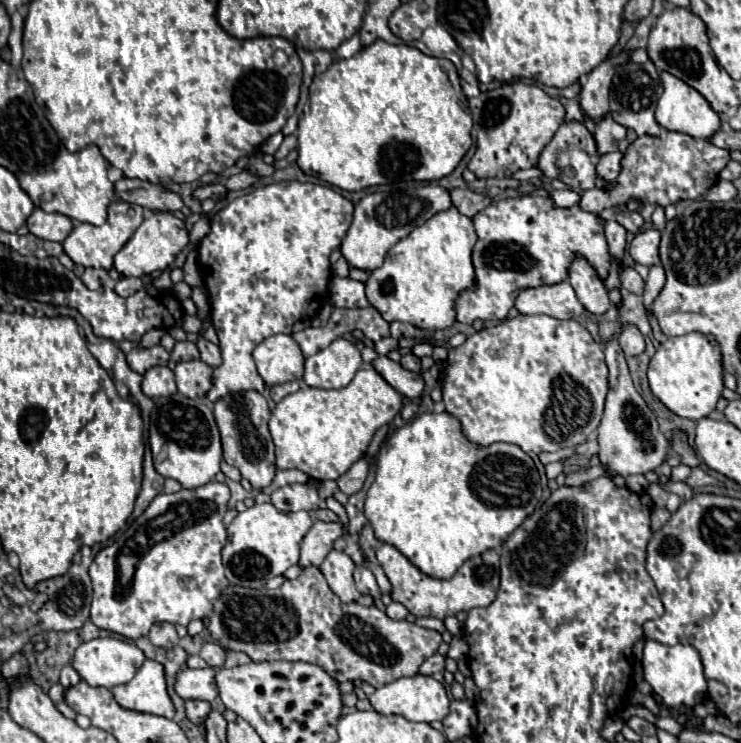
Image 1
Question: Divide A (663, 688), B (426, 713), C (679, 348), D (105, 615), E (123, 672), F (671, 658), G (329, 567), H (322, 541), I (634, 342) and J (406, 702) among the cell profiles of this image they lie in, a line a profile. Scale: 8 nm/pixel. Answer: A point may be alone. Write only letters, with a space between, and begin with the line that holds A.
A F
B J
C
D
E
G
H
I

